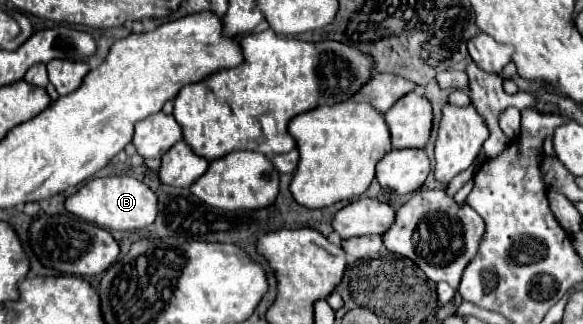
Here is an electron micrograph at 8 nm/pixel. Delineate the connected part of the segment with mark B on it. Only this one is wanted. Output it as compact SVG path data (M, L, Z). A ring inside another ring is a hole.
M106 176L88 180L64 200L64 208L70 214L108 230L140 230L150 226L158 216L156 194L144 182L132 176Z

